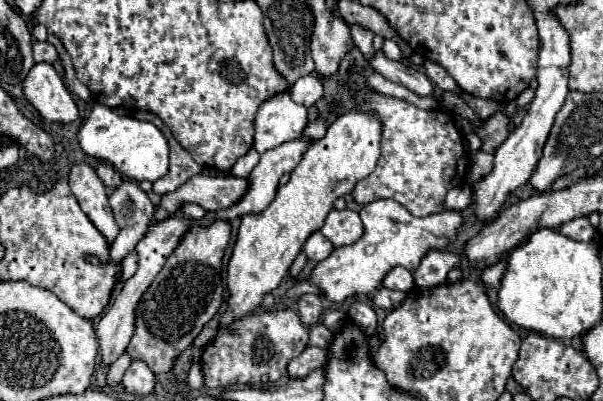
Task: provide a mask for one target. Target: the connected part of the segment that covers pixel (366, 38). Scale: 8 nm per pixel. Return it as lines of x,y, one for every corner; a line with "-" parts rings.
351,26
351,34
353,34
357,48
363,52
365,60
371,62
373,54
377,54
377,50
373,50
373,32
367,28
361,28
361,26

